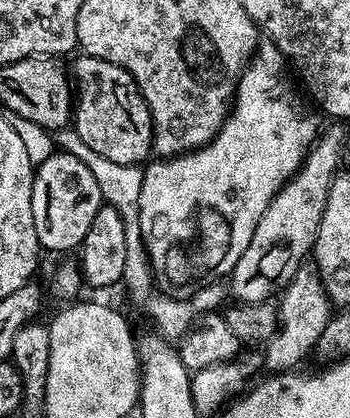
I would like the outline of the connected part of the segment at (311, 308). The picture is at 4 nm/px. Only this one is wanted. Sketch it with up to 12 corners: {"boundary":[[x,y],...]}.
{"boundary":[[318,269],[281,288],[278,328],[265,344],[270,373],[297,368],[332,317]]}

